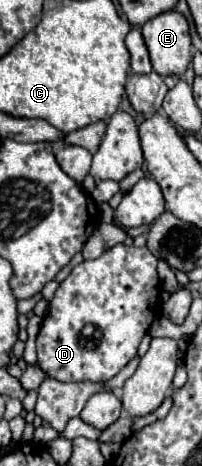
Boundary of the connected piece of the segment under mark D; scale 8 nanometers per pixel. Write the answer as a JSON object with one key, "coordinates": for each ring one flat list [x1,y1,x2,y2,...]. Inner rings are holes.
{"coordinates":[[117,244,115,248,107,250,101,258,95,258,95,260,85,260,81,264,77,264,71,274,61,282,61,286,57,288,55,292,55,298,51,300,51,306,49,306,49,314,45,316,43,324,41,324,41,330,37,334,37,358,39,358,39,368,49,374,51,378,59,380,59,382,107,382,111,380,115,374,119,374,119,370,137,356,137,346,141,342,141,338,147,334,149,326,153,324,153,320,157,320,157,314,161,310,161,280,159,280,159,274,157,274,157,258,147,250,147,248,137,248,137,246,125,246,125,244],[91,324,95,326,95,332,91,336,85,336,83,334,83,328]]}

